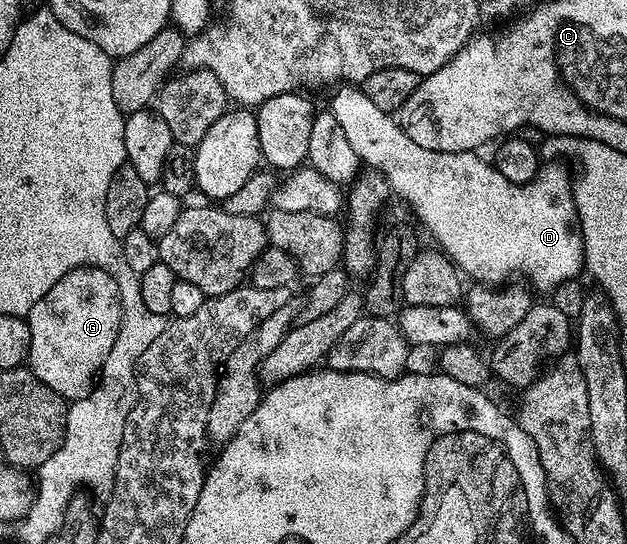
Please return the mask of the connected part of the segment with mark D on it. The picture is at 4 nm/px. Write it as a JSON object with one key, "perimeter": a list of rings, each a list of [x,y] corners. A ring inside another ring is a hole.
{"perimeter":[[[342,84],[337,87],[338,90],[330,98],[330,106],[328,112],[332,116],[336,116],[336,121],[340,123],[340,129],[344,131],[348,144],[352,144],[352,148],[356,151],[359,163],[365,164],[367,167],[378,170],[387,180],[387,184],[395,195],[397,193],[412,209],[418,213],[420,221],[426,225],[431,236],[435,238],[437,249],[440,250],[467,279],[473,280],[478,284],[485,284],[497,287],[499,284],[509,283],[519,274],[535,291],[538,290],[554,290],[557,286],[562,286],[565,282],[570,282],[578,273],[584,270],[584,248],[582,247],[582,232],[578,229],[578,213],[574,204],[574,187],[572,185],[571,171],[566,171],[561,166],[563,163],[558,160],[550,160],[539,169],[538,175],[531,182],[525,182],[523,186],[520,184],[512,184],[512,180],[504,180],[504,176],[500,176],[500,172],[489,161],[486,162],[481,158],[481,153],[465,150],[464,152],[436,152],[435,150],[425,150],[420,148],[420,144],[416,144],[416,140],[412,140],[403,132],[401,126],[398,125],[394,114],[386,114],[380,108],[376,108],[376,104],[372,104],[372,100],[368,100],[368,96],[357,85]]]}

